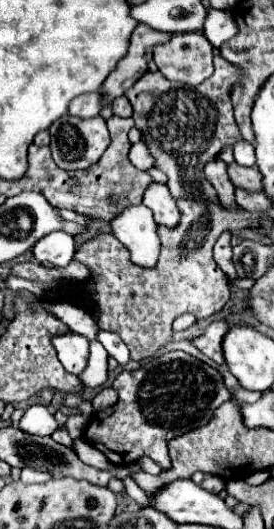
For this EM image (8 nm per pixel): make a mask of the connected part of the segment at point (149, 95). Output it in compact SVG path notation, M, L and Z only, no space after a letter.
M215 57L215 73L197 87L185 89L185 87L179 87L179 83L167 83L167 79L159 71L155 71L155 73L147 71L131 89L125 91L127 99L133 105L135 127L141 129L143 141L157 161L157 169L161 169L169 177L169 191L175 199L203 199L203 201L217 199L215 189L209 185L209 181L203 175L203 167L207 165L207 161L211 161L221 151L223 145L237 143L243 139L241 131L235 123L233 105L231 105L231 97L229 97L233 83L239 79L239 73L241 73L239 67L231 65L223 57Z

